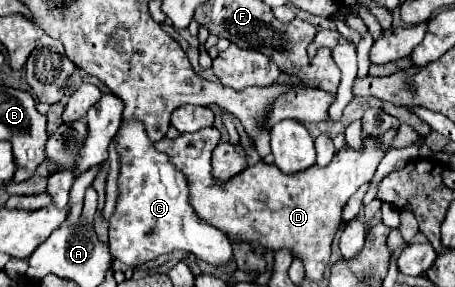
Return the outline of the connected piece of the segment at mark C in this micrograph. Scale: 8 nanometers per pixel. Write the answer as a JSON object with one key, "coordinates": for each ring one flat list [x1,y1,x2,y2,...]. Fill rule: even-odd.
{"coordinates":[[122,120,116,134,116,152,120,160,118,200,108,220,108,240,114,260,140,266,172,250,186,250,214,266,222,266,232,258,228,236,194,212,188,202,188,182,184,174,164,152,154,148,142,120]]}

